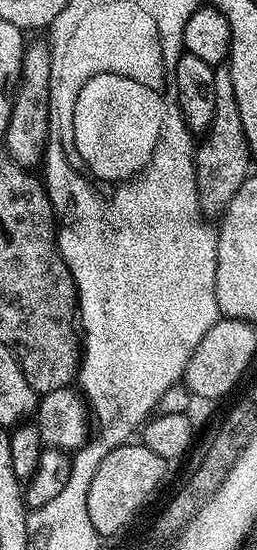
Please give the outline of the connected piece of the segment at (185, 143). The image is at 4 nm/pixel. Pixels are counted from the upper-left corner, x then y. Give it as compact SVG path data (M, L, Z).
M168 117L168 125L164 125L164 145L160 145L160 153L156 153L156 165L152 165L152 173L144 177L144 181L136 181L136 185L128 185L128 189L120 189L116 193L116 201L96 201L88 189L84 189L84 181L80 177L72 177L68 173L68 165L64 165L64 153L60 153L60 137L56 133L48 133L48 149L44 152L42 162L42 184L48 190L48 198L52 209L56 212L56 246L60 249L62 259L70 271L70 275L76 284L76 304L78 306L78 329L82 334L82 348L80 350L80 367L78 370L78 389L82 394L89 410L91 420L94 422L94 432L89 436L88 442L75 450L71 458L72 470L66 479L66 487L62 491L59 500L68 505L86 505L86 495L90 487L90 479L94 479L94 471L98 471L98 463L114 447L127 445L133 440L132 432L139 430L144 422L153 416L154 410L159 406L160 399L170 387L177 384L184 376L184 368L190 359L190 355L196 347L202 335L210 331L215 321L221 320L222 314L216 302L214 283L216 282L216 268L218 267L218 247L216 246L217 226L212 225L203 209L200 207L200 195L196 186L196 151L197 142L194 134L189 129L184 117Z

